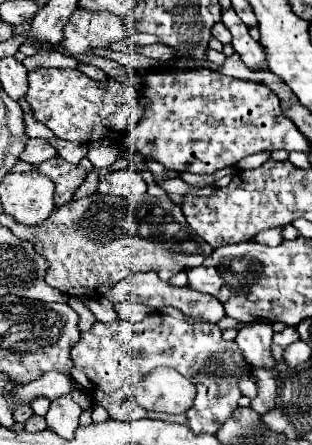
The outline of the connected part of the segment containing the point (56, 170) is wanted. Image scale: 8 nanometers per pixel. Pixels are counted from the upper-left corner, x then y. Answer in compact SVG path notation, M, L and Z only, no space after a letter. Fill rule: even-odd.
M61 156L51 158L49 162L43 162L39 166L39 170L53 178L53 182L55 182L55 204L57 206L71 202L75 190L87 178L87 172L79 164L69 164Z

